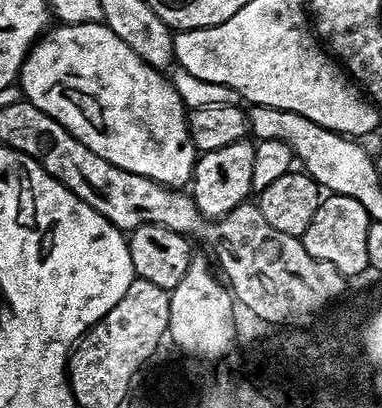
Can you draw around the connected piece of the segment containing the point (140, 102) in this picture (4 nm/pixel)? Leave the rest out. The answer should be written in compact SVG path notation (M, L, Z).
M105 23L59 24L39 37L25 58L17 81L22 95L37 110L49 114L77 142L89 146L97 158L113 162L121 170L141 174L166 188L182 189L195 175L197 149L187 125L188 109L160 69L146 64Z

